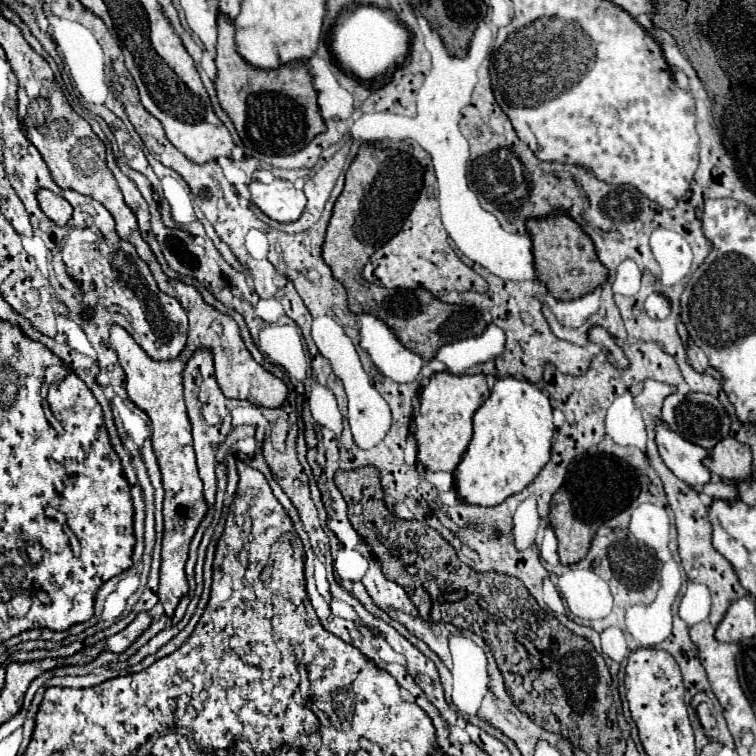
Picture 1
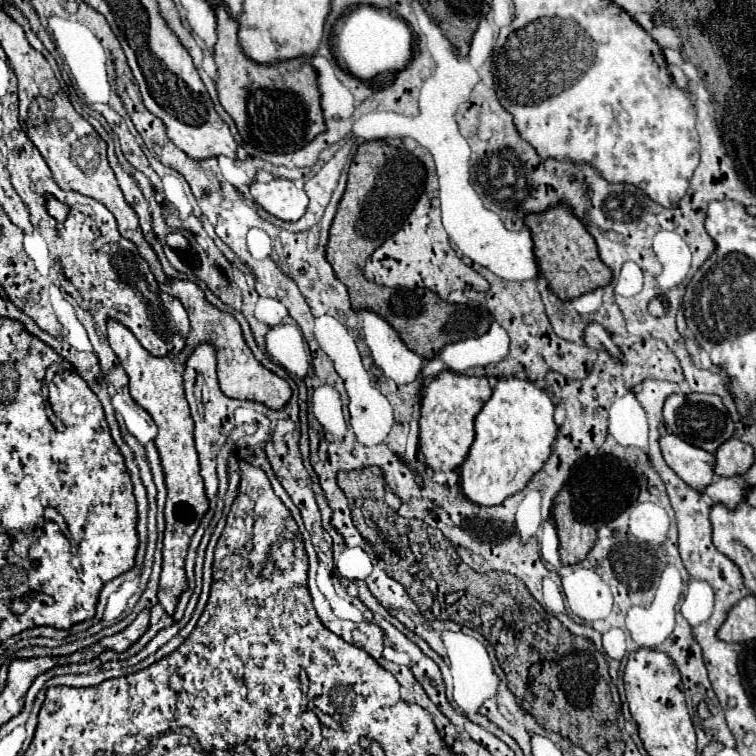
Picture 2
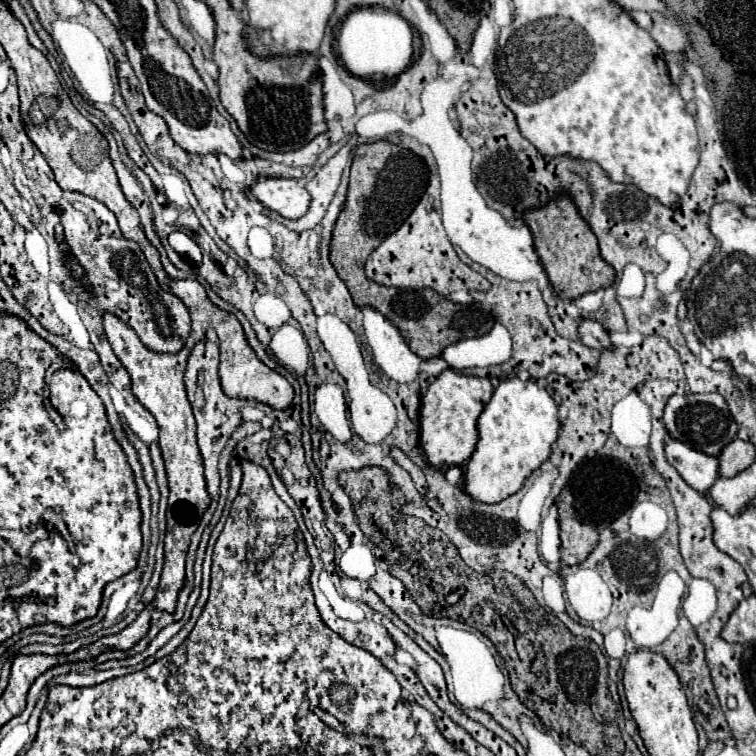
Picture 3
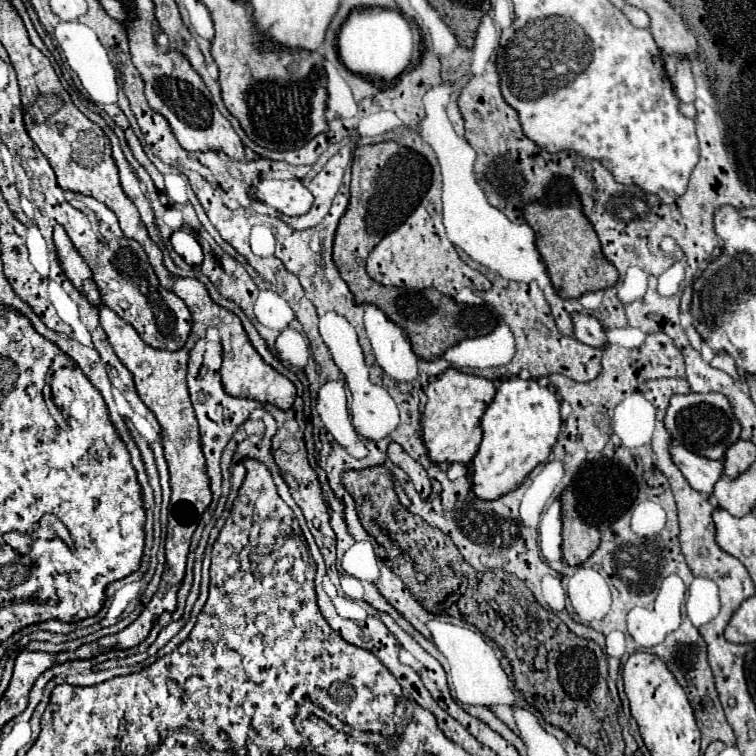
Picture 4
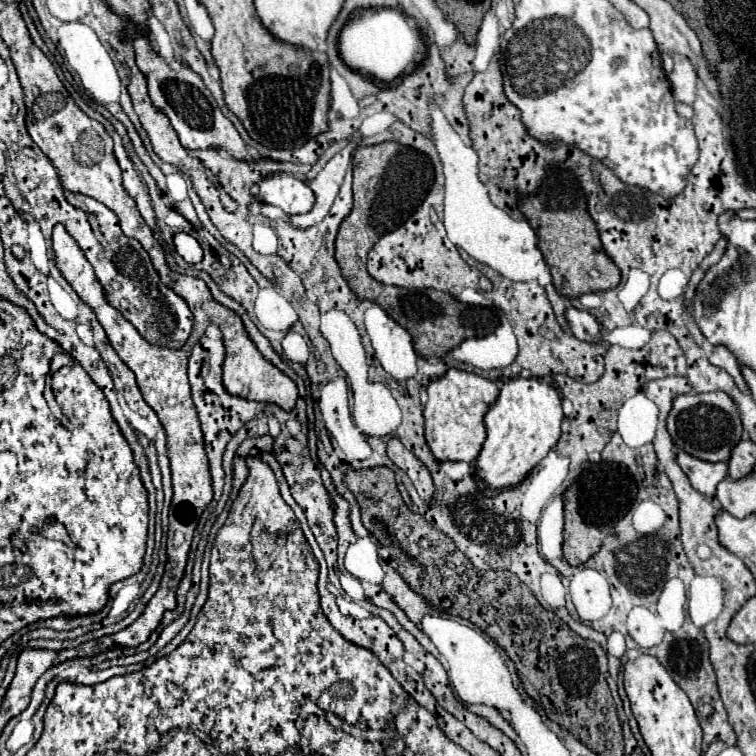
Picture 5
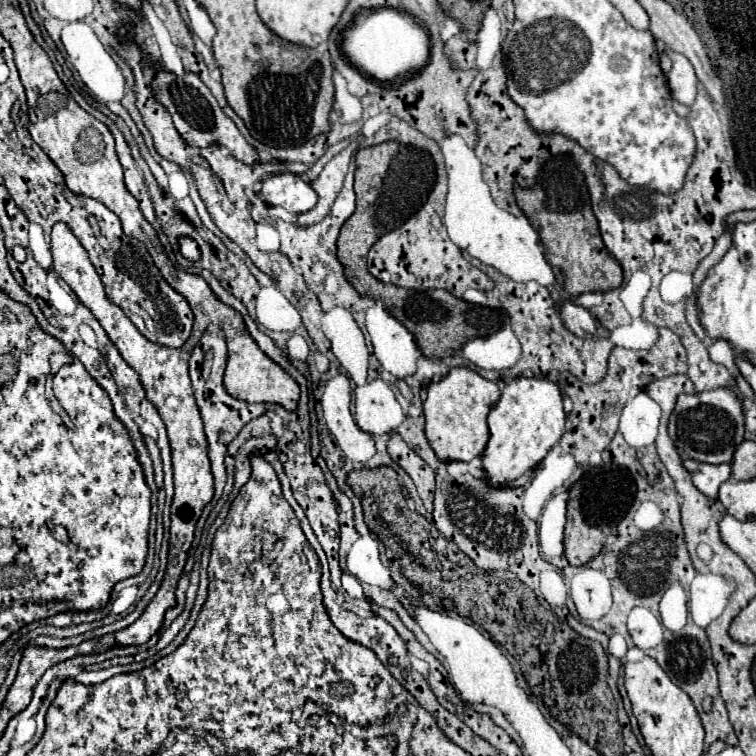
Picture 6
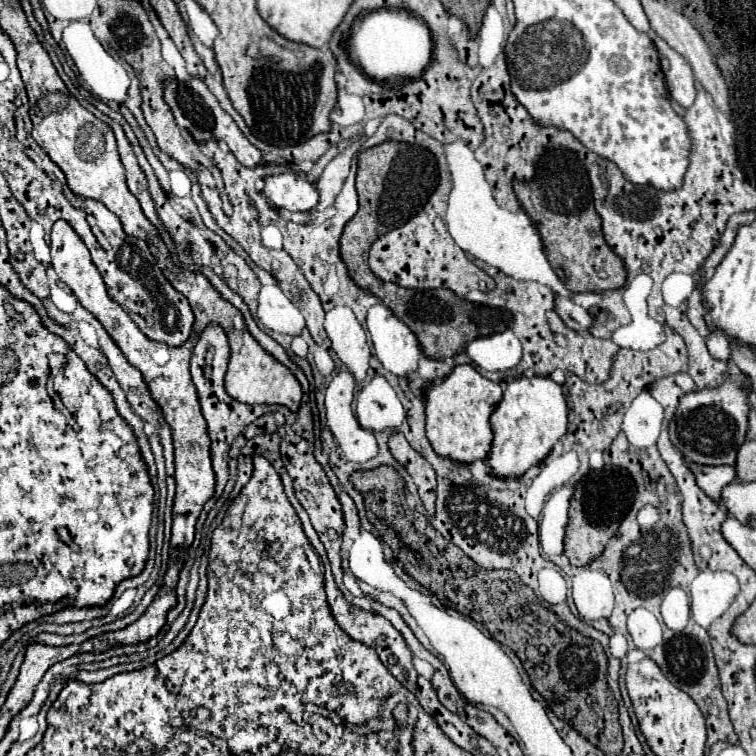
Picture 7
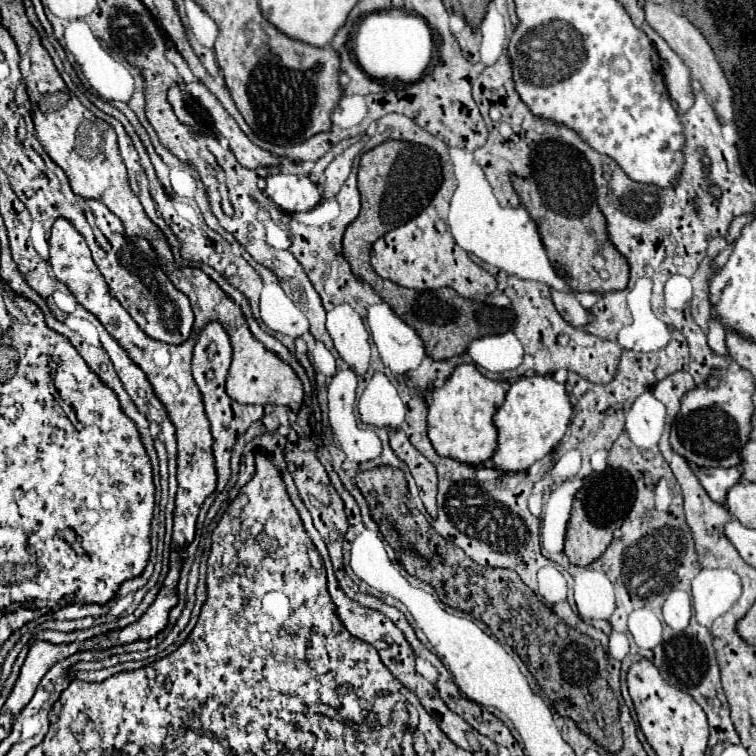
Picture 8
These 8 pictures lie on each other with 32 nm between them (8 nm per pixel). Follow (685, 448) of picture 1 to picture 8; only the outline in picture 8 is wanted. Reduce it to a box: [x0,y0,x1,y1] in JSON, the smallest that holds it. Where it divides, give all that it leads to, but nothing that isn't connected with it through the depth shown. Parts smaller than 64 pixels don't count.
[692,466,742,504]

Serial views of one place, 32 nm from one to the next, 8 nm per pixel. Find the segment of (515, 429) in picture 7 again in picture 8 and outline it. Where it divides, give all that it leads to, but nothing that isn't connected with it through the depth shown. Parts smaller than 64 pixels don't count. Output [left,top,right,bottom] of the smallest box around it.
[494,374,572,472]

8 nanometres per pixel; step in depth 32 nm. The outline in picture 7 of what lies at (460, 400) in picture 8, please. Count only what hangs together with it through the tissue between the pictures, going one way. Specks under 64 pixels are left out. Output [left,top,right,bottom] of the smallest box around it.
[426,364,502,464]

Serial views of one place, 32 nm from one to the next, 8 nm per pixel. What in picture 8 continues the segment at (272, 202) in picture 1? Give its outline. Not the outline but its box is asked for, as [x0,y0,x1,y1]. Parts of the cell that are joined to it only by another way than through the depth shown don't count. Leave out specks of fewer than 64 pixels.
[264,172,322,212]

